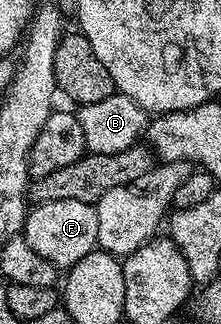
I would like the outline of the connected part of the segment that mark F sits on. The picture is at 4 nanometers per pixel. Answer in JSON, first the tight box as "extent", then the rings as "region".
{"extent":[24,201,98,269],"region":[[[46,201],[35,204],[25,214],[24,240],[58,269],[69,269],[98,247],[98,213],[86,201]]]}

